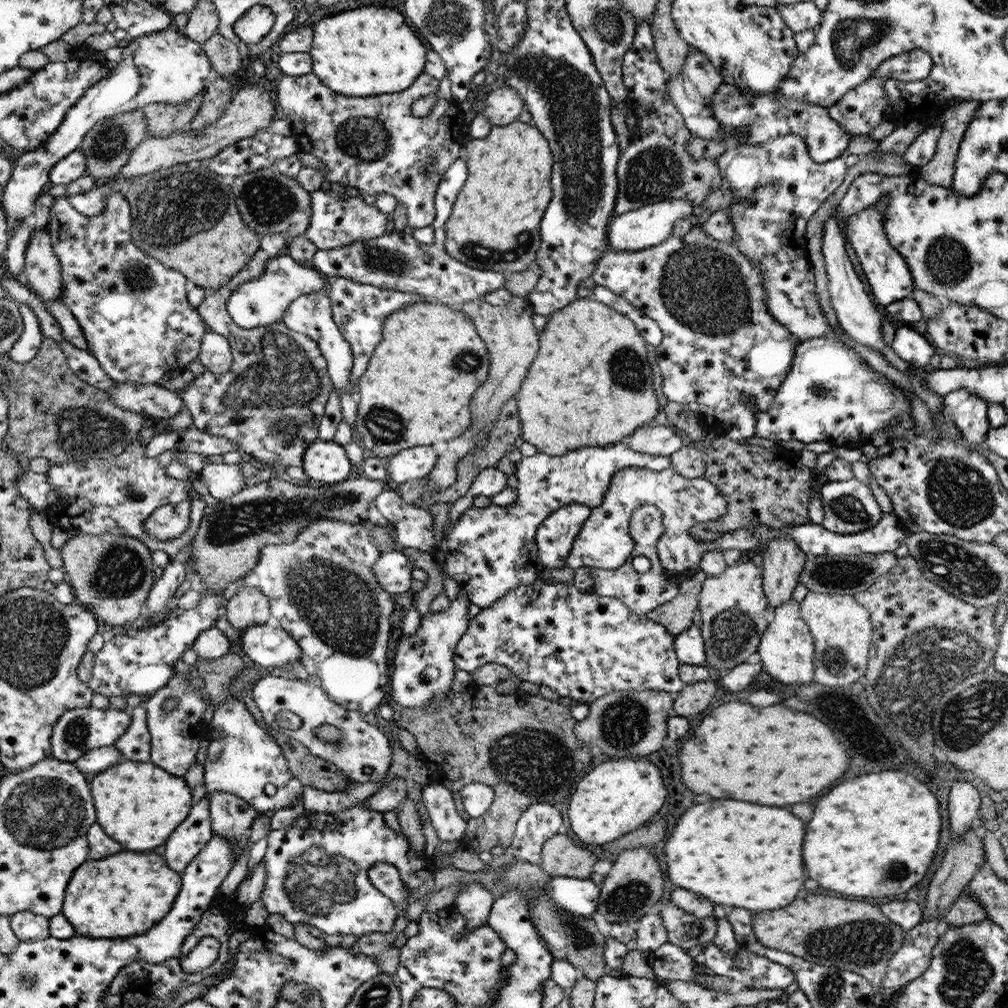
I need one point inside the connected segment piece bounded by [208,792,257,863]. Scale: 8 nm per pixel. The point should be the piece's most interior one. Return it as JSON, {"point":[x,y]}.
{"point":[231,816]}

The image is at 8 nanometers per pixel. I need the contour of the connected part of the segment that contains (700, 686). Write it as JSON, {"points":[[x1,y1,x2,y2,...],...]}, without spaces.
{"points":[[712,680,690,683,674,695,673,711,681,717,700,714,706,710,712,702,712,696,716,694,718,684]]}

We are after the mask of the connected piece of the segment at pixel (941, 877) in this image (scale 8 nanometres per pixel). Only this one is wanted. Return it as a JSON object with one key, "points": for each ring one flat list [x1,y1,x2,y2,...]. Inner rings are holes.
{"points":[[970,827,965,832,963,840,950,843,948,850,946,850,944,862,940,864,940,868,936,870,936,874,934,874,934,878,930,882,930,890,927,891,927,902,923,905,923,920,942,918,953,903,962,896,962,888,975,878,985,861,985,847,983,841,978,838,975,828]]}

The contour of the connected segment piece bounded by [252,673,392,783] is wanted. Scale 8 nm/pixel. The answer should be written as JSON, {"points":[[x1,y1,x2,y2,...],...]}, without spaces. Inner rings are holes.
{"points":[[265,673,254,685,252,697,262,712,265,723,274,730,296,739,309,750,313,759,324,758,328,764,334,764,339,771,346,773,352,782,380,782,382,778,386,778,388,768,392,764,392,746,388,738,378,727,370,726,366,720,362,720,356,710,348,709,332,701,327,691,322,686,318,686,316,682],[282,710,298,714,302,719,300,728,292,730,280,727,276,721,276,714],[322,724,336,726,342,738,331,742,318,738,316,728]]}

